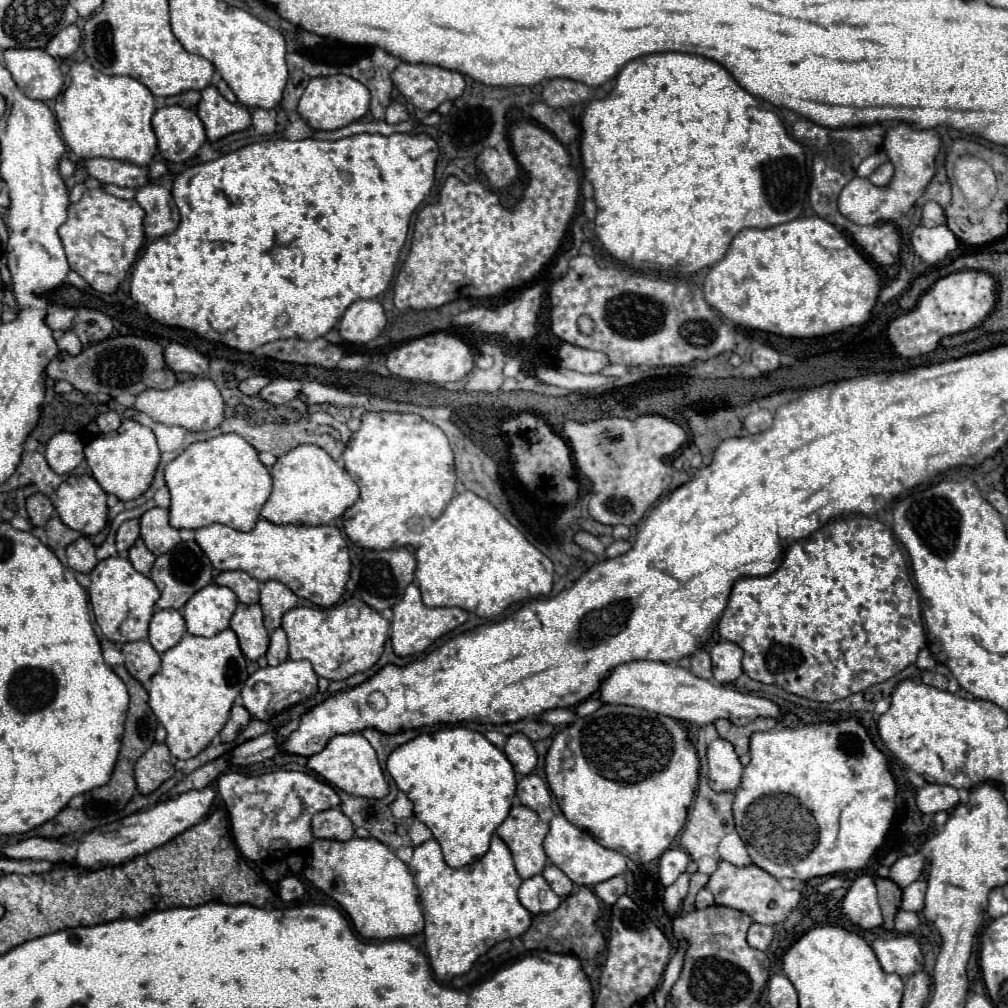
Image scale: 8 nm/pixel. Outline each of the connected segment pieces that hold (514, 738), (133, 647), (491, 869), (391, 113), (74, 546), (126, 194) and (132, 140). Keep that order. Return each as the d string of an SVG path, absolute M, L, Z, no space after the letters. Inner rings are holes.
M515 733L507 739L505 755L511 761L511 765L515 767L515 773L519 777L533 773L537 767L537 753L535 753L531 741L523 733Z
M147 639L125 643L123 653L125 653L127 671L141 683L151 679L161 667L159 653L151 647L151 643Z
M493 835L483 859L461 869L449 867L443 861L439 843L429 839L415 847L409 871L421 895L429 963L435 977L443 983L469 973L479 955L487 953L499 941L523 935L531 925L531 913L517 899L517 889L523 879L515 871L509 847L497 835Z
M391 103L387 107L387 117L385 117L387 123L401 123L407 119L409 119L409 113L407 113L407 107L403 103Z
M79 537L67 547L67 565L81 573L89 573L97 565L95 547L89 543L87 537Z
M105 185L103 187L107 193L119 197L119 199L133 199L135 197L135 191L129 189L129 187L117 187L117 185Z
M87 61L75 63L69 71L71 85L59 95L55 115L63 139L81 159L107 157L131 161L135 165L151 163L157 151L157 139L151 127L155 99L151 91L133 77L109 77L93 69Z

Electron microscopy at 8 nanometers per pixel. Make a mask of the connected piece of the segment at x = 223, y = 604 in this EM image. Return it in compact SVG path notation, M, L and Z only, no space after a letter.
M207 585L197 591L181 609L187 631L199 637L213 637L229 627L237 607L237 595L229 587Z

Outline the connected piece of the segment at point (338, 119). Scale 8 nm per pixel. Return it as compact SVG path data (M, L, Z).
M333 75L333 77L315 77L309 81L301 101L299 101L299 115L303 121L315 131L331 131L341 129L353 121L359 121L369 111L369 89L353 77L347 75Z

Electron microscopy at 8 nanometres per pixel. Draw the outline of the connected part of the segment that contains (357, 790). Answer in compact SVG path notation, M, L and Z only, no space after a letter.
M345 733L335 735L327 747L309 757L309 767L321 775L327 783L339 787L341 791L355 795L355 797L367 797L367 799L383 799L389 793L389 785L385 781L385 775L381 771L381 765L377 761L377 755L369 741L361 733Z

